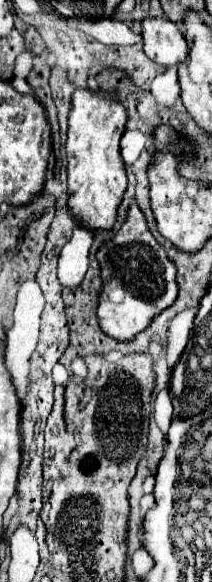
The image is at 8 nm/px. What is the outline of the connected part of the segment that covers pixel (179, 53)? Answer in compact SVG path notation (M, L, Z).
M144 17L142 39L146 55L164 67L176 67L188 57L186 39L168 17Z

